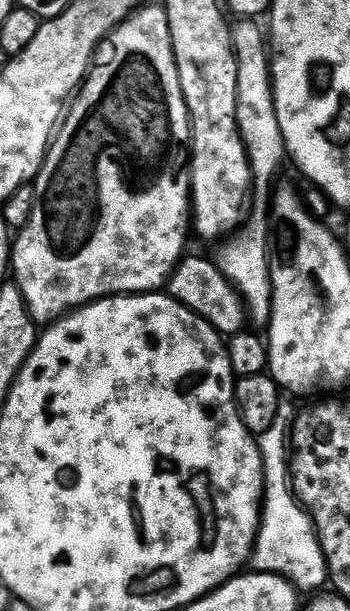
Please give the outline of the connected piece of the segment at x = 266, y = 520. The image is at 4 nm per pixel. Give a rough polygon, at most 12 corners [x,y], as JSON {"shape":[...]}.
{"shape":[[287,437],[260,445],[264,500],[250,566],[297,591],[329,581],[290,481]]}

